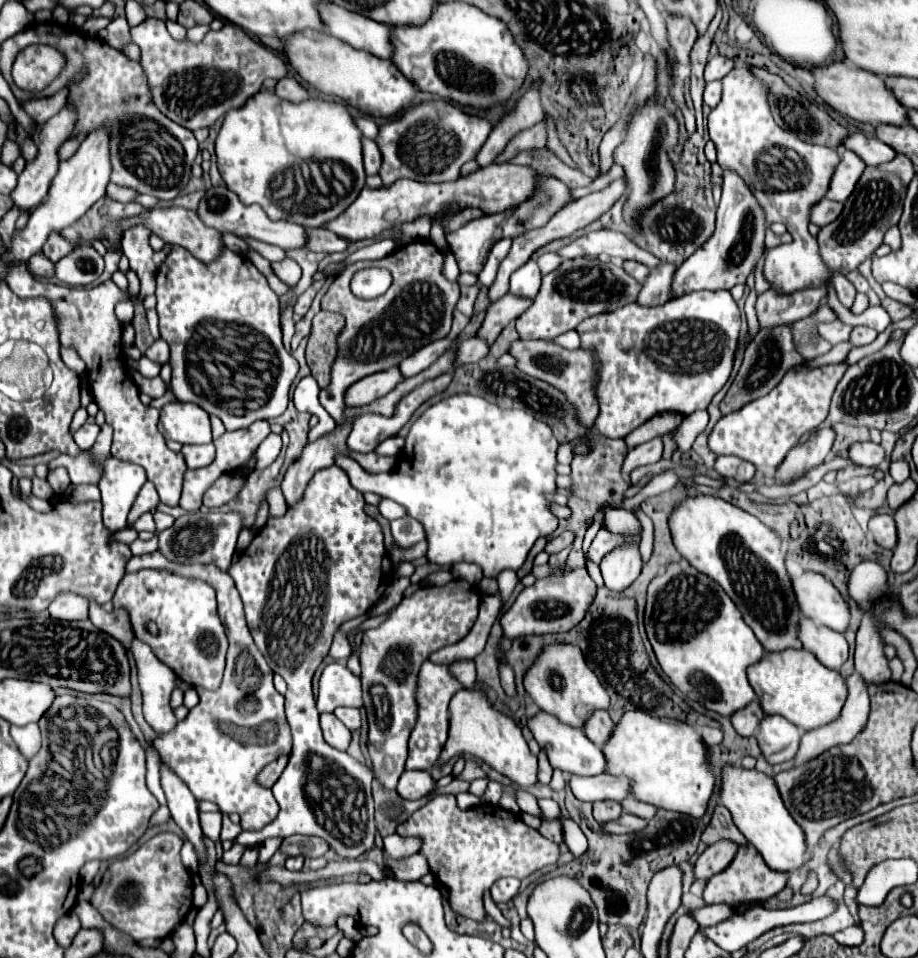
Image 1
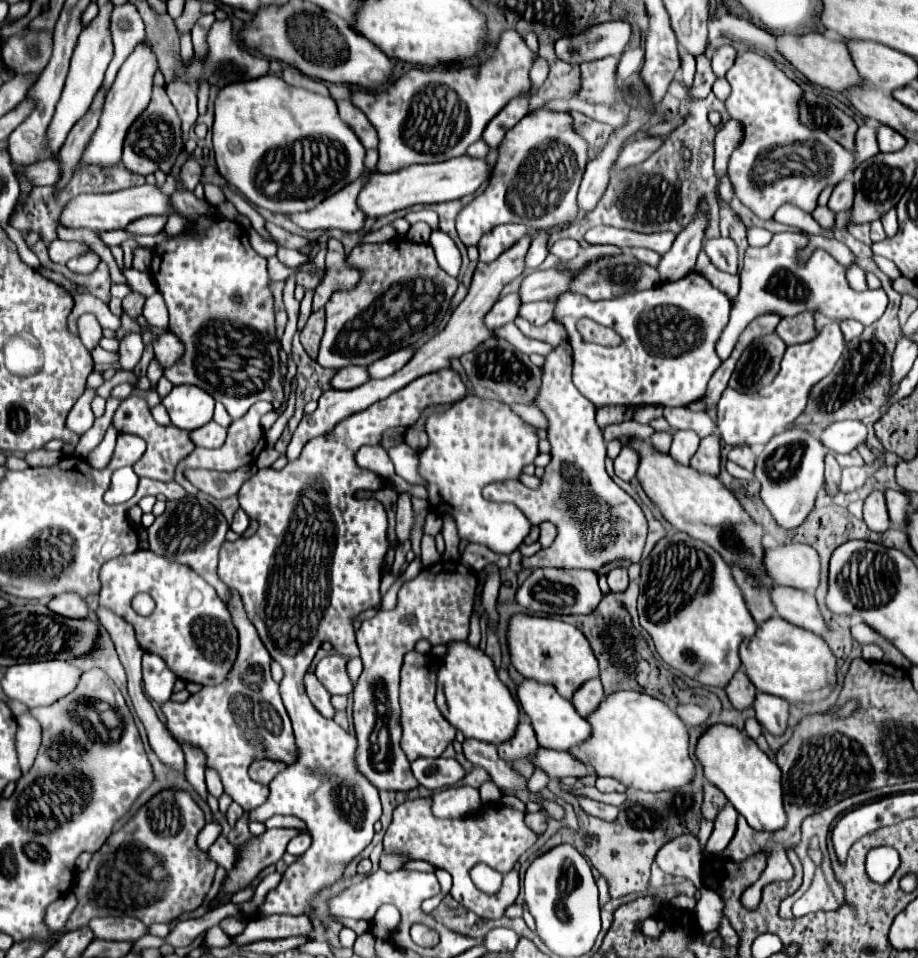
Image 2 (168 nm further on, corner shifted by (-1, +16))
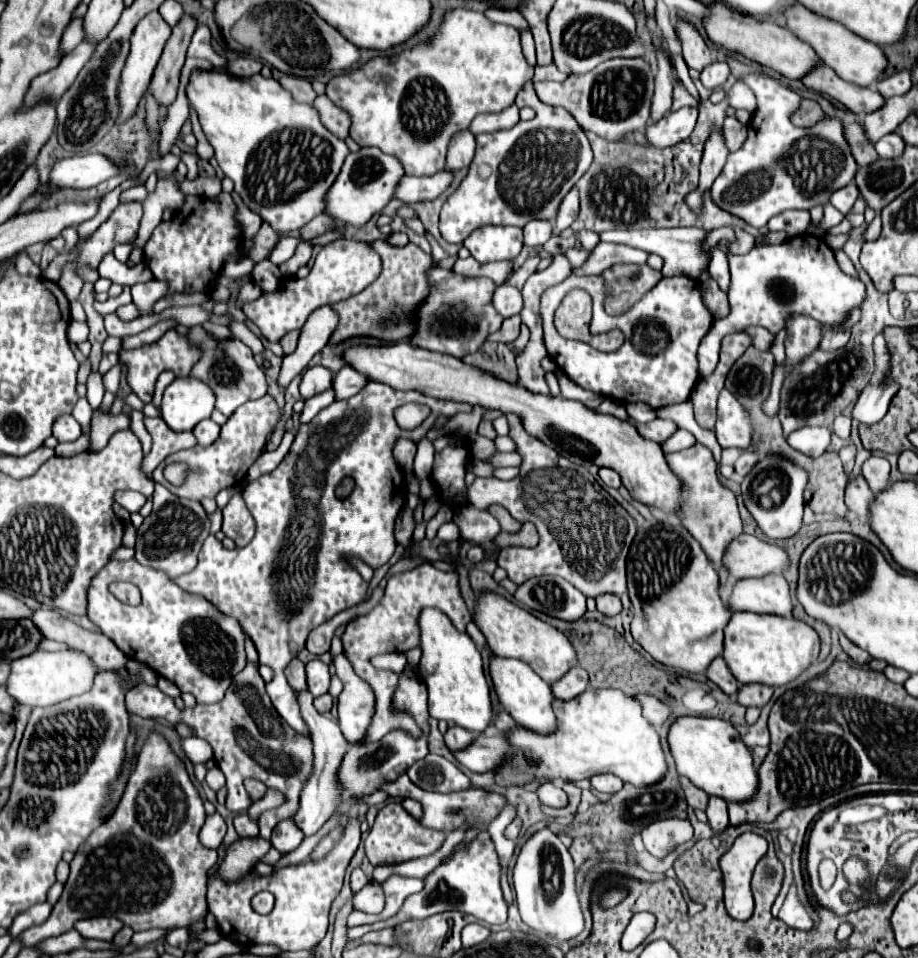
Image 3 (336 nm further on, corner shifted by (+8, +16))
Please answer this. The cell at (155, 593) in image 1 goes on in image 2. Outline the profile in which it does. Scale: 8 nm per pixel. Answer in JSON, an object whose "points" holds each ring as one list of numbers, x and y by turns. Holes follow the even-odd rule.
{"points":[[138,550,106,562,100,570,100,580,100,604,134,626,138,644,144,652,158,654,184,682,206,686,220,684,226,678,238,652,238,634,226,604,192,568,174,564,150,550],[138,592,148,592,156,602,156,610,148,618,132,610,132,600]]}

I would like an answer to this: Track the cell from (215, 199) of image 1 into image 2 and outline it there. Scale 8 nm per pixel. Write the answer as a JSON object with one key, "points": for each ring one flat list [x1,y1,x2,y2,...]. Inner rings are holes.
{"points":[[368,170,358,180,342,188,342,192,328,196,314,210,300,214,286,214,286,218,304,230,328,230,328,228,340,228,346,232,360,230,364,226,366,216,356,208,356,196,364,184,366,174]]}

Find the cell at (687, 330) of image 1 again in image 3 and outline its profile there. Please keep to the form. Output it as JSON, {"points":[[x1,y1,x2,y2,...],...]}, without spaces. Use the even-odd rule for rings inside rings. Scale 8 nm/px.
{"points":[[569,276,567,280,563,280,557,286,551,286,543,292,541,296,541,318,543,318,543,330,545,330,545,346,549,356,553,358,553,362,581,388,603,394,603,396,611,396,615,400,621,402,645,402,651,408,661,408,661,406,669,406,669,404,677,404,677,402,685,402,697,380,699,380,699,372,697,372,697,348,701,344,701,338,709,332,711,324,713,324,713,316,707,310,707,306,703,304,701,298,701,290,697,288,699,284,691,278,663,278,653,290,649,290,627,314,621,316,609,316,605,314,605,296,607,296,607,288,605,288,605,280,601,280,601,276],[573,288,583,288,591,294,593,298,593,326,597,326,597,330,609,332,613,328,619,328,625,334,625,344,617,350,617,352,599,352,595,348,591,348,585,342,579,340,567,340,563,336,557,334,555,326,553,326,553,314,557,310,557,306,561,304,563,296,573,290]]}

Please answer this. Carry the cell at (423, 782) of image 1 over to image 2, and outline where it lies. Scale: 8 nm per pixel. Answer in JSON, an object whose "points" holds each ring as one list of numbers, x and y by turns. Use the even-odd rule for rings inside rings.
{"points":[[418,758,410,764,414,778,428,790,452,786,464,778,464,768,454,758]]}

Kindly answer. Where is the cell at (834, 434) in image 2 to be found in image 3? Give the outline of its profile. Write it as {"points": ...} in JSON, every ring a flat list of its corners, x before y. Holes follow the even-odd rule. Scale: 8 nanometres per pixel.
{"points":[[805,426,805,428,791,432,787,442,791,448,795,448,811,458,817,458,827,450,827,446,831,442,831,430,823,428,823,426]]}

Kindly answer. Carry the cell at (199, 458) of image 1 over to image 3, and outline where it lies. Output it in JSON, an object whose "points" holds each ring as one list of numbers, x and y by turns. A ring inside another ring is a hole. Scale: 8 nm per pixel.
{"points":[[201,420,195,428,193,428,193,434,197,438,197,442,201,446,209,446,217,440,219,436,219,424,215,424,213,420]]}

